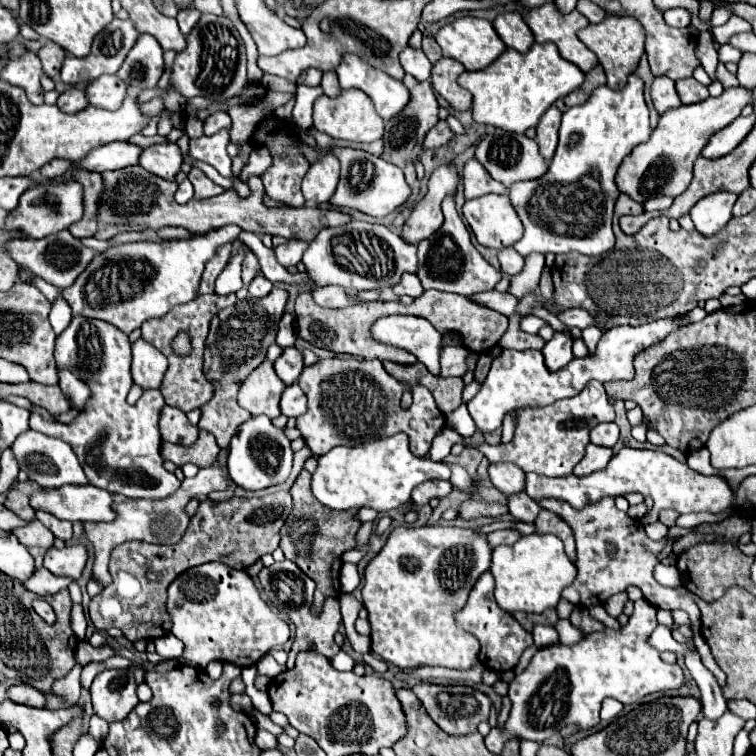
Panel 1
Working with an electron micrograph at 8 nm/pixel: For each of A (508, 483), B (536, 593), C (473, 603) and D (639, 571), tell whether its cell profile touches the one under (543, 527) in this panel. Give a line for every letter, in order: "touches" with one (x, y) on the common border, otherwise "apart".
A: apart
B: touches (562, 543)
C: apart
D: touches (568, 525)

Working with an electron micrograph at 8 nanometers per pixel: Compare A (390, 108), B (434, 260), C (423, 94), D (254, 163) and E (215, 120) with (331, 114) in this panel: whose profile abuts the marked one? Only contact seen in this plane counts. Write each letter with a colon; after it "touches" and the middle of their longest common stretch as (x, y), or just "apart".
A: touches (370, 99)
B: apart
C: touches (384, 129)
D: apart
E: apart

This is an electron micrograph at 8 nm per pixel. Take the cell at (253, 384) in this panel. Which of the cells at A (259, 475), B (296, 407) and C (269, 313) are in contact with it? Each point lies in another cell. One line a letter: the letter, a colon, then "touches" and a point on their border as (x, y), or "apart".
A: touches (264, 415)
B: touches (280, 400)
C: touches (240, 388)

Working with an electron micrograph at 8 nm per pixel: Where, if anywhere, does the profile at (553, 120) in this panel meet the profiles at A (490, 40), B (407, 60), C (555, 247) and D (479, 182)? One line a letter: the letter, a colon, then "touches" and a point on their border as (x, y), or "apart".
A: apart
B: apart
C: touches (557, 138)
D: apart

